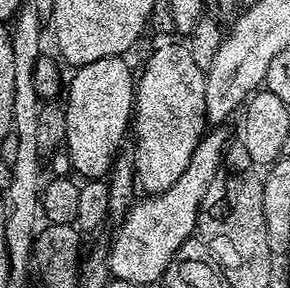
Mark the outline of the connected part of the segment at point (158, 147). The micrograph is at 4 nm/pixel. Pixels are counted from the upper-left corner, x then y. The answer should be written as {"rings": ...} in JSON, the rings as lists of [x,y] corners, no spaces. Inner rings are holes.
{"rings":[[[187,43],[158,45],[134,88],[136,174],[145,193],[165,192],[182,178],[182,170],[190,166],[194,150],[206,135],[205,116],[205,69],[190,58]]]}

